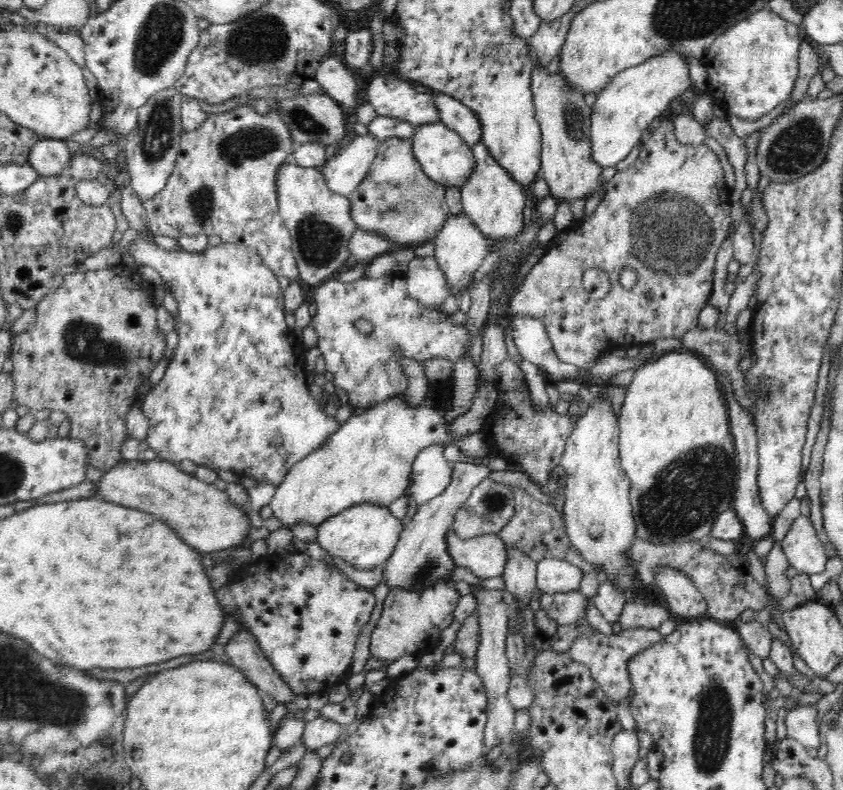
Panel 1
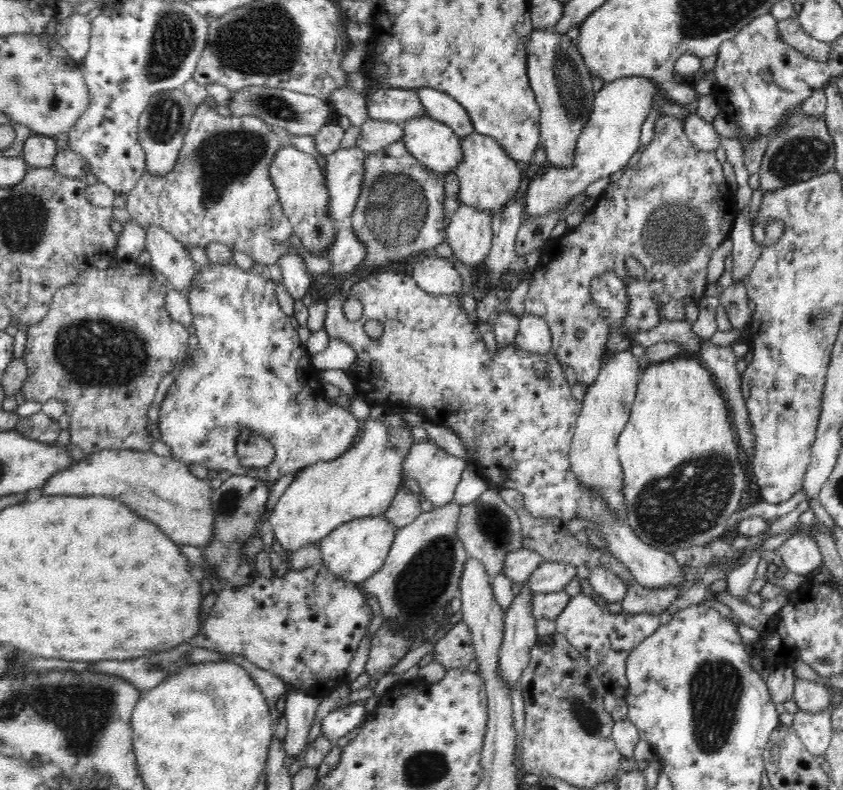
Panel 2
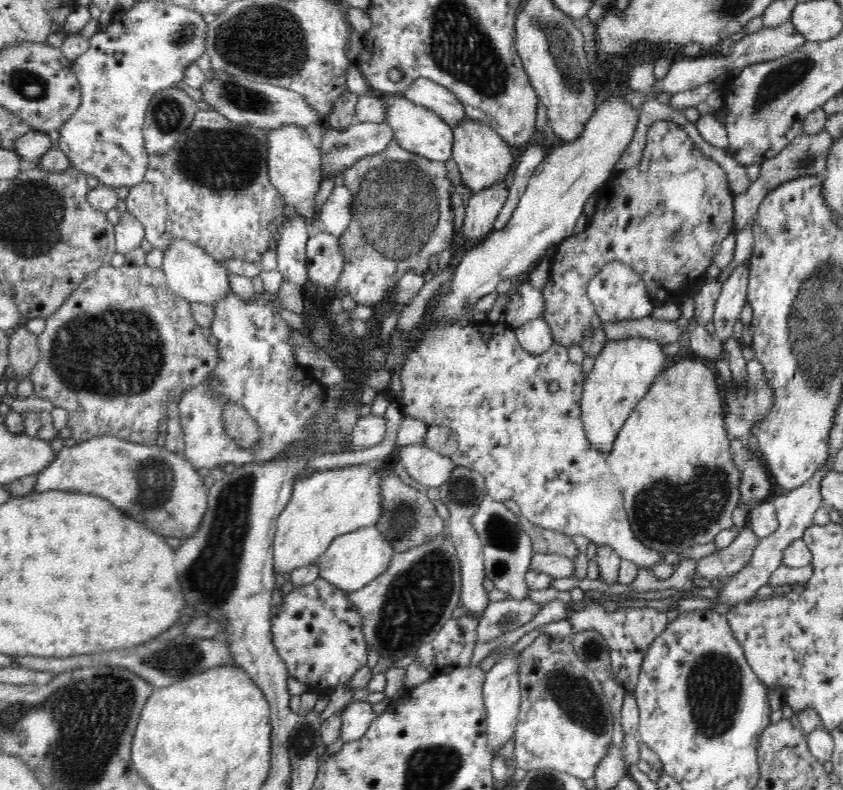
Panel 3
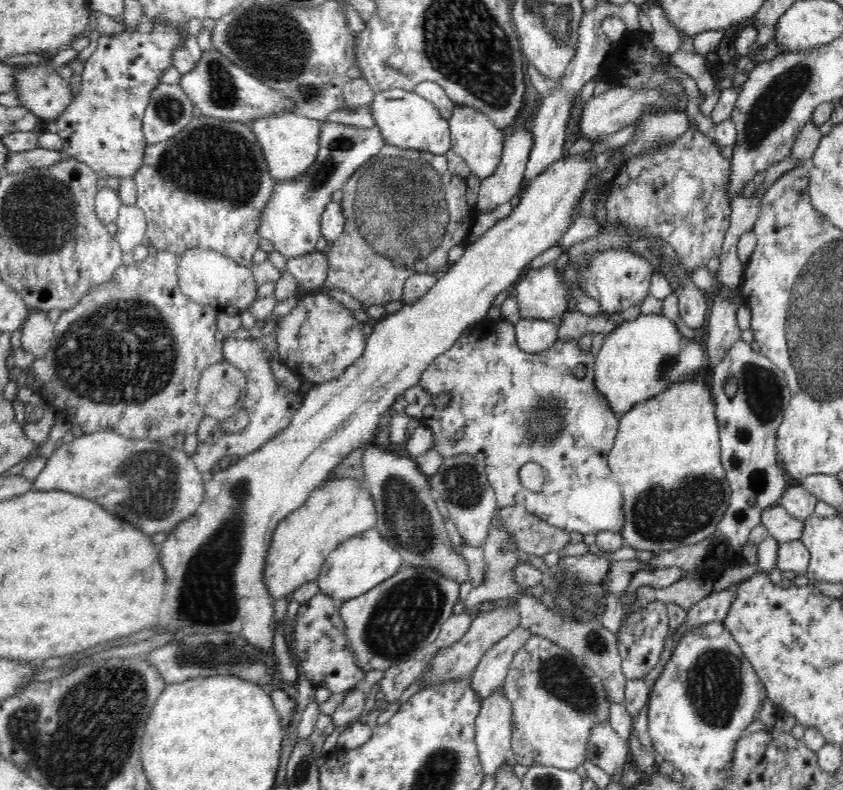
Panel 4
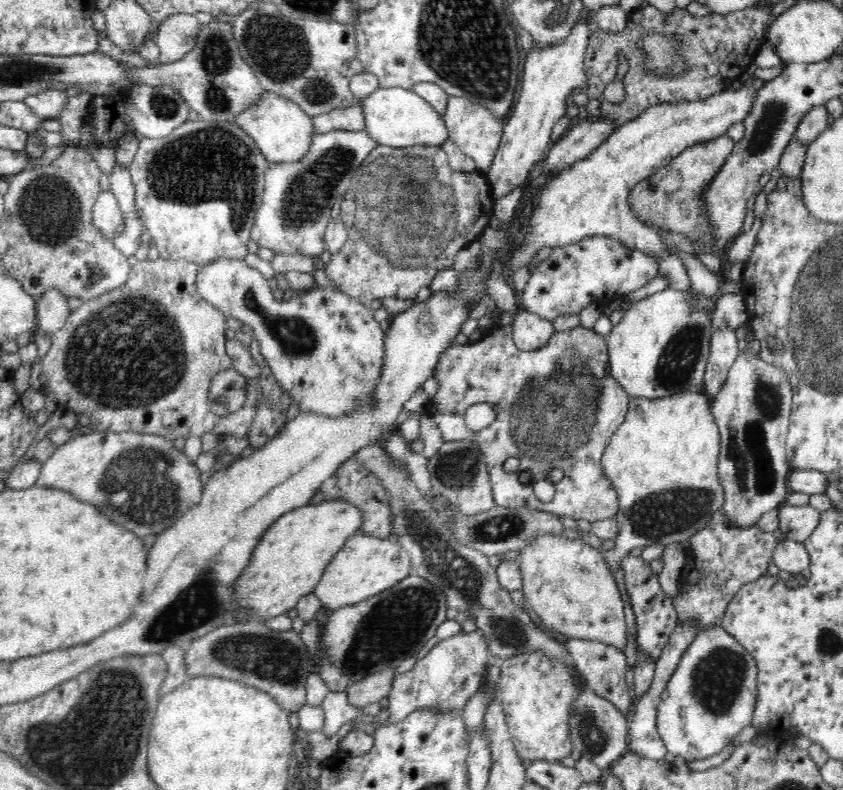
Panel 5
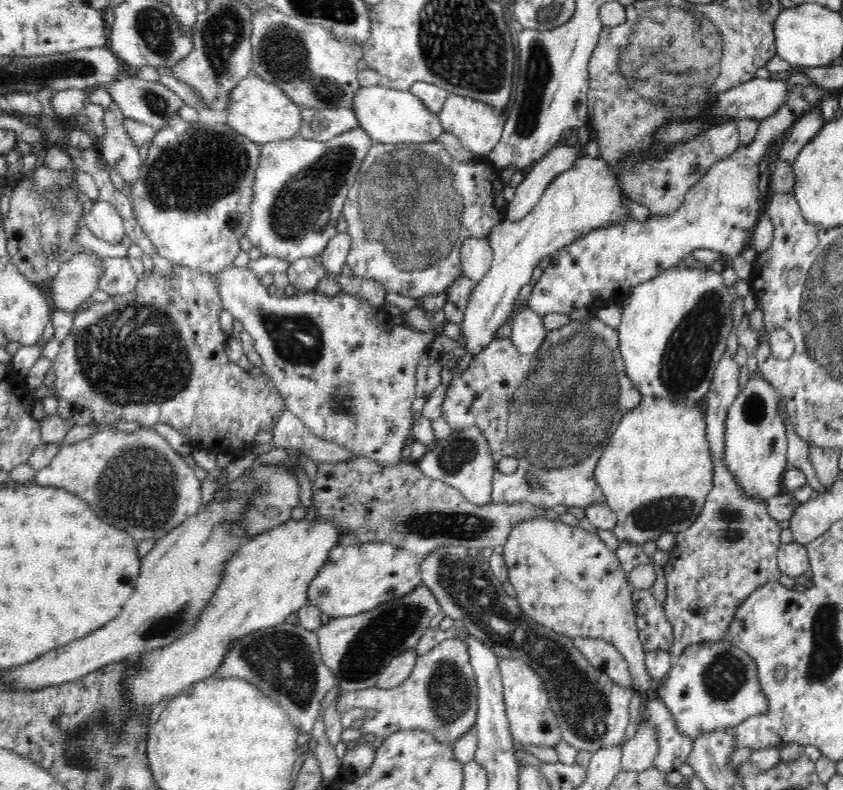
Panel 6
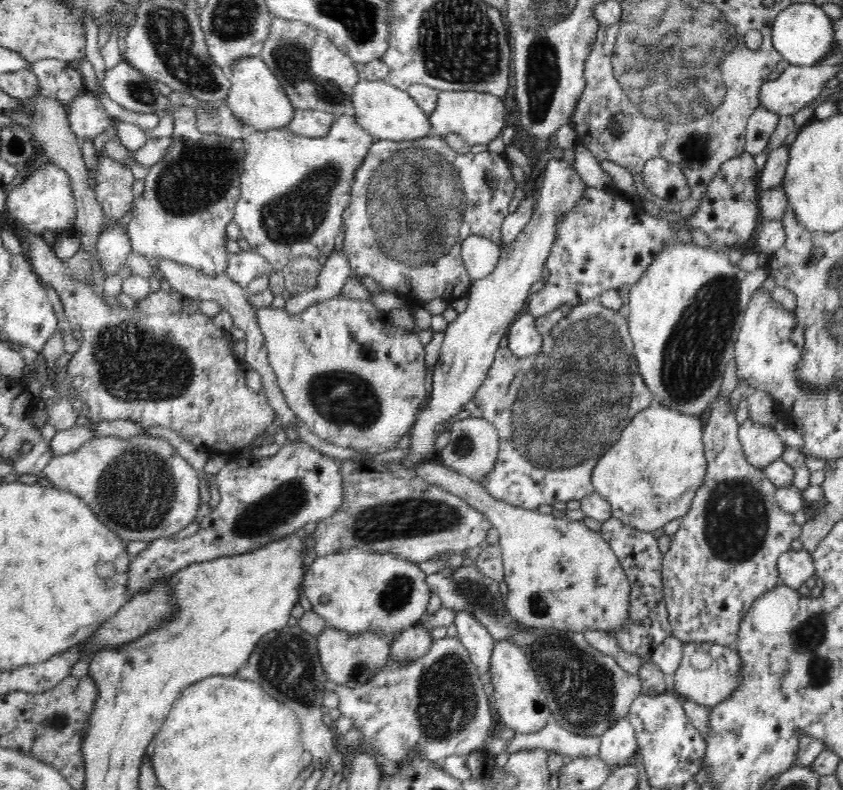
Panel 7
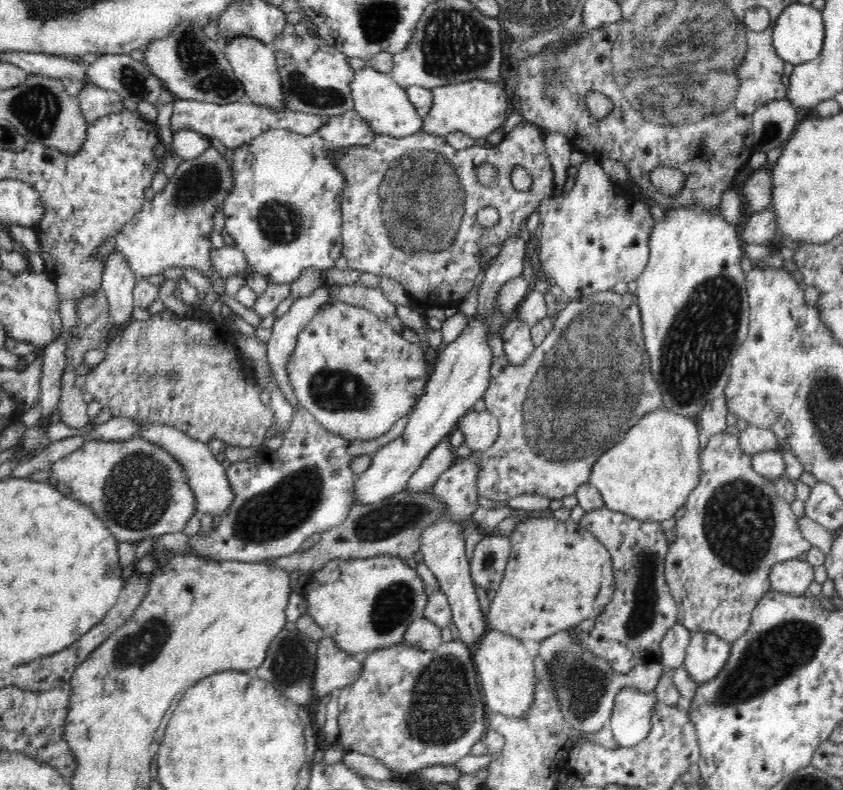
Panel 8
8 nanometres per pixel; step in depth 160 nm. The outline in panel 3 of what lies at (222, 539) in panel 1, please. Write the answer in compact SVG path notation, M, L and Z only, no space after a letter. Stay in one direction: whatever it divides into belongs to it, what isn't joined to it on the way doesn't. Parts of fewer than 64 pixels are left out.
M100 436L73 446L64 446L46 468L37 474L35 492L64 491L94 494L118 508L124 515L144 522L156 534L172 538L190 538L198 532L208 508L209 488L183 453L173 453L164 447L143 445L118 437Z

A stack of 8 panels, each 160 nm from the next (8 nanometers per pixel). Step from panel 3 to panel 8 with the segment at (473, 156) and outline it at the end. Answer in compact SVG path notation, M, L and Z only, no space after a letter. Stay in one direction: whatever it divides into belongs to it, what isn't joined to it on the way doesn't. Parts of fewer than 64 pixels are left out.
M483 80L438 86L431 90L433 97L430 112L423 117L422 133L445 137L454 131L465 132L473 139L486 137L506 120L509 98L502 85Z

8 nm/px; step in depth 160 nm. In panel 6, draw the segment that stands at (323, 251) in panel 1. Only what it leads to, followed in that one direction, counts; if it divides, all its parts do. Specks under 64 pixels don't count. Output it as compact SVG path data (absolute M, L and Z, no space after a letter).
M253 71L234 88L231 96L230 106L226 110L226 123L252 142L258 145L286 142L300 135L301 108L278 86L262 81Z

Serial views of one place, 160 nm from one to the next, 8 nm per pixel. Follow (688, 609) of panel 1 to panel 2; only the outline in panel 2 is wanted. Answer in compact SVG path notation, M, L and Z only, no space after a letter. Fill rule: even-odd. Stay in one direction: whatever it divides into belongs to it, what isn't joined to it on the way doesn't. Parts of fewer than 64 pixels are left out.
M386 266L372 273L368 280L354 283L352 290L344 296L356 296L362 306L360 320L338 320L338 300L328 302L330 314L326 316L326 332L330 339L340 339L356 350L356 362L352 368L344 370L356 388L356 392L368 405L413 406L419 408L426 419L435 425L450 427L459 435L465 449L471 456L472 465L491 486L499 490L518 490L524 499L524 507L538 519L558 518L569 521L575 518L588 520L602 534L606 550L629 568L634 582L651 589L677 588L679 594L686 589L686 574L674 558L674 553L657 550L642 540L631 530L626 522L614 521L606 513L604 503L585 492L574 478L567 460L571 438L574 436L575 424L581 411L580 400L572 395L570 383L566 381L564 366L554 352L544 356L528 353L515 342L498 347L496 354L490 358L482 334L474 322L468 319L468 313L461 307L460 294L432 294L422 290L410 273L400 276L397 266ZM368 320L379 320L384 325L379 338L371 338L364 330ZM536 362L546 362L550 371L546 376L538 376L534 370Z

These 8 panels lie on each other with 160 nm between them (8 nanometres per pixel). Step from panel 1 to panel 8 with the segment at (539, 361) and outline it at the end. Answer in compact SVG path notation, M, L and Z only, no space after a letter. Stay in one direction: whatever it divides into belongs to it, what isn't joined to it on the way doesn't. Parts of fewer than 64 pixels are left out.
M519 317L507 320L500 330L503 354L514 365L530 358L535 346L531 339L531 326Z

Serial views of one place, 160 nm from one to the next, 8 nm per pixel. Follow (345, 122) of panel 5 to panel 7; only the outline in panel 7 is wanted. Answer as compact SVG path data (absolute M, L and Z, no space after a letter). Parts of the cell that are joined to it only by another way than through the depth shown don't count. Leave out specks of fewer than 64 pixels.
M295 109L293 120L286 128L303 137L322 138L338 121L338 116L326 110Z

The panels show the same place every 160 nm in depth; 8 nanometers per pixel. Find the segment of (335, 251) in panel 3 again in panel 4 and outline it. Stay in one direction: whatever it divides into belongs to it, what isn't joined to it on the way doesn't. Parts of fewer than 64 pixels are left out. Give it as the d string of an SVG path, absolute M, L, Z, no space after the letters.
M316 250L288 259L285 267L299 282L300 288L310 294L324 290L328 265L326 251Z

